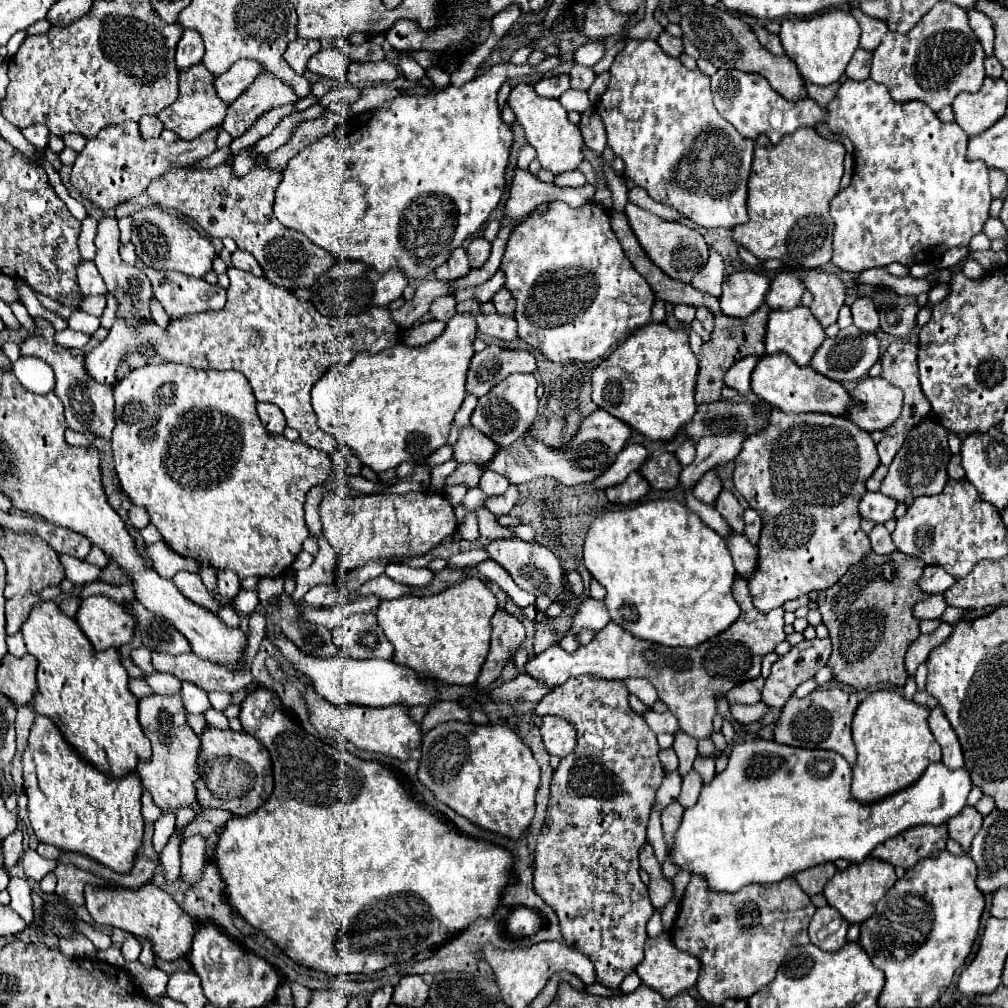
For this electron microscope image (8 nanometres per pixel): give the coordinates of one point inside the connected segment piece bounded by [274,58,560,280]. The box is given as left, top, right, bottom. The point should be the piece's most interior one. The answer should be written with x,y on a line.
399,186

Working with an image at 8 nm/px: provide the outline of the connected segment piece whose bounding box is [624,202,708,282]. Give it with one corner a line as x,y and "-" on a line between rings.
632,202
626,204
624,214
626,214
628,224
630,224
632,232
636,234
642,250
670,278
680,280
680,282
690,282
692,276
698,274
698,270
702,270
702,266
706,264
708,246
696,228
692,228
688,224
680,224
680,222
668,222

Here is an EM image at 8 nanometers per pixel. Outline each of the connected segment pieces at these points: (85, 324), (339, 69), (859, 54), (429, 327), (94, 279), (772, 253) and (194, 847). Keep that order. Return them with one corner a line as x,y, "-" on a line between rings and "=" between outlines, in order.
82,310
72,312
66,322
68,322
68,328
78,330
78,332
84,332
84,334
92,334
92,332
96,332
98,326
100,326
100,318
90,316
90,314
82,312
=
322,48
310,58
306,68
314,74
334,78
340,84
346,84
346,70
350,68
350,60
338,48
=
858,48
846,68
846,76
852,80
866,80
870,76
870,62
872,62
872,52
=
430,320
430,322
418,324
418,326
408,330
408,334
404,338
404,344
406,346
426,346
434,338
438,338
444,332
444,328
446,328
446,324
442,324
438,320
=
82,260
76,276
78,276
78,286
80,286
80,290
82,290
84,296
94,296
94,294
106,296
106,294
108,294
106,284
102,282
102,276
98,274
94,262
=
800,128
798,132
788,134
786,138
782,138
778,144
770,144
766,136
758,136
754,144
756,144
756,148
754,148
752,174
750,174
750,178
748,178
748,216
750,216
750,220
748,220
746,224
736,226
736,228
732,230
732,240
734,240
738,246
750,250
750,252
752,252
756,258
760,258
760,260
778,258
778,260
786,262
786,266
790,266
790,268
820,268
820,266
828,264
830,258
832,258
832,230
834,230
832,218
830,218
830,214
828,214
828,206
830,206
830,200
840,192
840,178
842,178
842,174
844,174
844,154
846,154
844,146
842,146
840,142
832,142
832,140
826,140
826,138
818,136
812,128
=
196,834
190,836
182,848
180,848
180,862
182,862
182,876
186,884
194,884
206,866
206,854
204,854
204,836

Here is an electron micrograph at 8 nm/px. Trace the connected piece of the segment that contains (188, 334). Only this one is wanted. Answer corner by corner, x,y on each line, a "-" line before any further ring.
228,268
226,274
230,284
224,310
172,320
166,330
156,326
156,322
130,328
124,320
118,320
108,336
84,356
84,370
100,384
114,384
120,358
146,344
152,344
158,356
170,362
200,370
236,370
246,376
258,402
280,406
288,426
300,432
304,444
331,454
338,444
318,428
316,414
310,406
310,388
332,364
348,364
358,352
378,354
396,346
402,332
394,324
390,310
370,308
358,316
326,318
310,302
298,300
292,292
274,286
266,278
256,278
238,268

